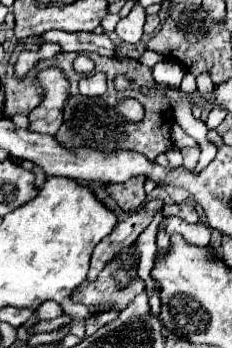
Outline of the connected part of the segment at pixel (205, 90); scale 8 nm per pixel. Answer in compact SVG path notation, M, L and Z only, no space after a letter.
M202 73L196 78L197 89L204 95L210 97L212 94L214 84L208 73Z

